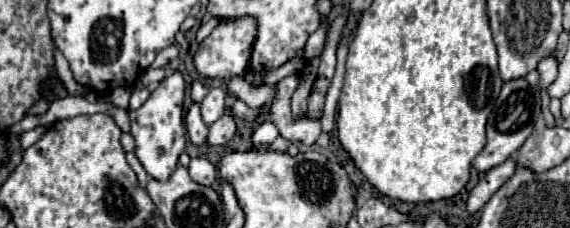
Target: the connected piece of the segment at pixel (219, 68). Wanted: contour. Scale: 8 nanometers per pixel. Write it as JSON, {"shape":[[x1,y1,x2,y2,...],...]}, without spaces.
{"shape":[[243,16,243,20,223,20,195,50,193,54,195,68,199,70,201,76,207,78,229,78,235,74,245,74,249,68,253,40,255,40,255,20,247,20,247,16]]}

